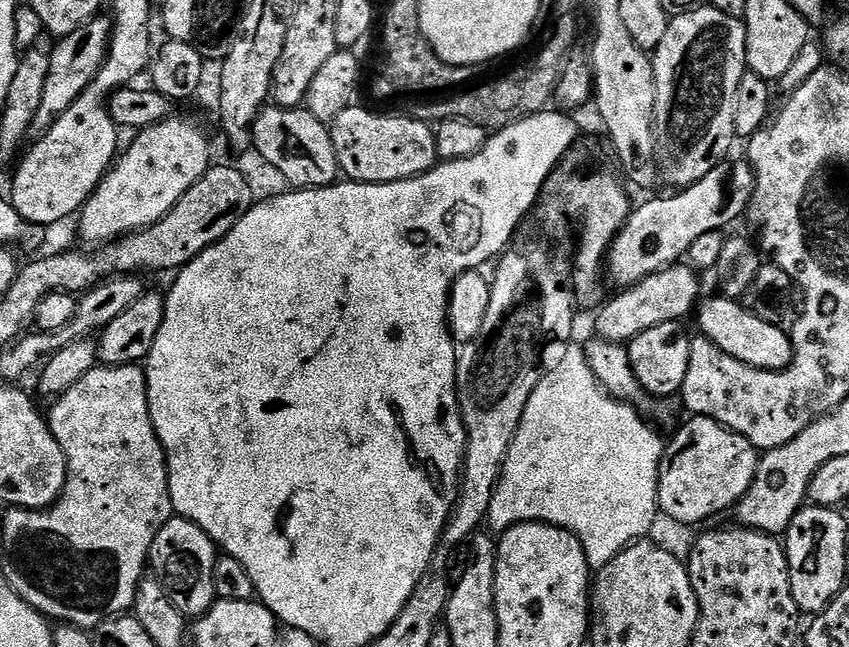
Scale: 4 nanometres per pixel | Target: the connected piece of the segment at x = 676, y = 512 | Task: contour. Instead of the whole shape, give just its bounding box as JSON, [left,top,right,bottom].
[659,416,757,524]

